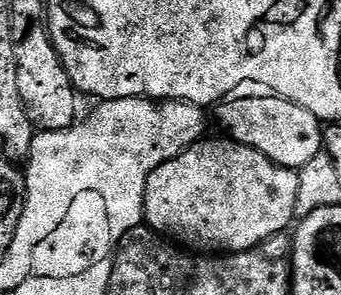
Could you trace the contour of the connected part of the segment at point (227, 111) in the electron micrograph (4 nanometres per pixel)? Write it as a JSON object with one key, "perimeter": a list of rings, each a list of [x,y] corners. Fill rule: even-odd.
{"perimeter":[[[276,95],[241,96],[224,100],[215,109],[218,123],[237,144],[251,147],[276,165],[294,171],[299,171],[307,163],[311,163],[315,155],[323,152],[323,123],[318,117],[311,115],[307,107],[299,107],[299,103],[291,103],[286,97]]]}

